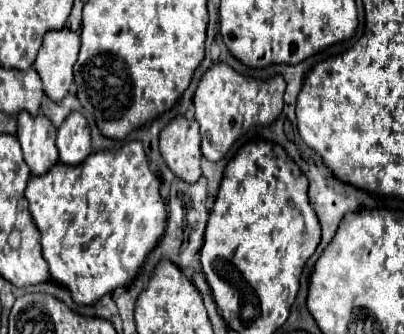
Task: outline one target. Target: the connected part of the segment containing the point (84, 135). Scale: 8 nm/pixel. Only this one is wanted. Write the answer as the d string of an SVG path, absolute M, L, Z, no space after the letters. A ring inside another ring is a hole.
M72 112L66 116L62 126L58 128L56 148L60 154L60 162L68 166L76 166L84 162L84 158L92 152L90 128L88 128L86 118L80 112Z

